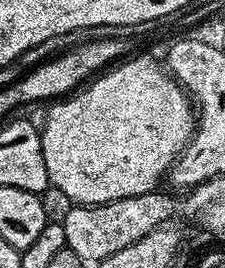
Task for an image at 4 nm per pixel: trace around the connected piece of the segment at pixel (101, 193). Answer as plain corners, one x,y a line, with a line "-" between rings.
145,55
133,58
110,66
84,89
58,98
45,115
45,127
43,123
40,128
43,165
47,165
50,184
61,189
73,205
94,207
96,203
110,203
158,190
157,182
168,176
173,162
193,140
195,107
185,88
162,64
160,67

